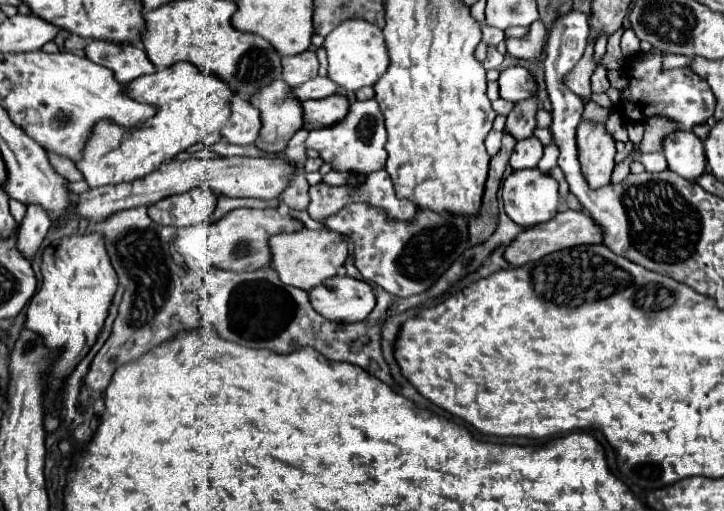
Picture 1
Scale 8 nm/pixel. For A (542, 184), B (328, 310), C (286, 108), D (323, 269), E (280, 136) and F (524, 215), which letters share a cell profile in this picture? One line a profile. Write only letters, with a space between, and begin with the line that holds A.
A F
B
C E
D

